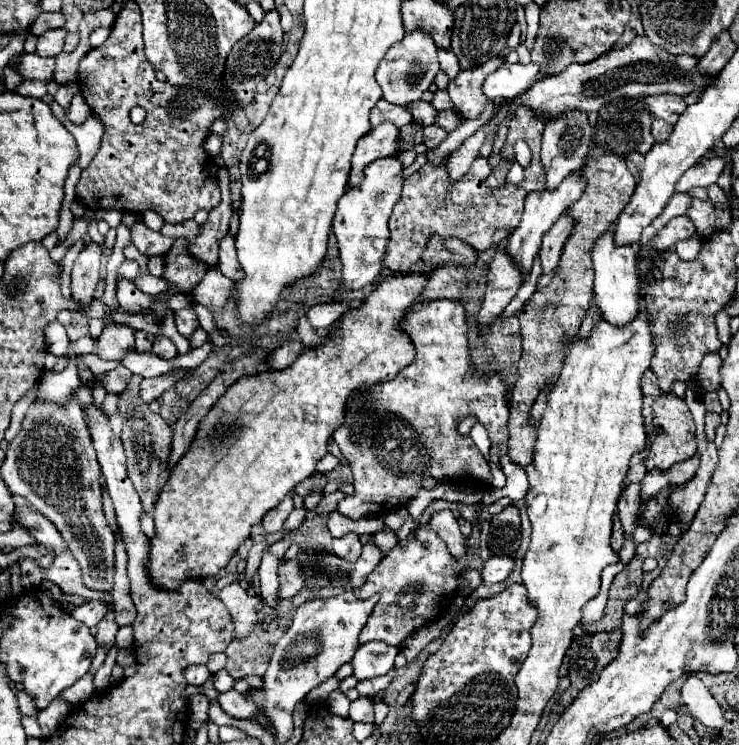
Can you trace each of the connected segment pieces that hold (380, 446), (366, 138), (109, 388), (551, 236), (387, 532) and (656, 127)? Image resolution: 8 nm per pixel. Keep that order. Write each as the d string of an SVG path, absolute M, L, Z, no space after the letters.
M435 299L423 303L405 317L403 325L415 343L415 361L405 367L393 381L373 385L371 389L357 393L347 405L345 423L333 433L333 439L339 445L341 453L347 457L355 479L355 493L347 495L337 505L337 509L351 519L365 515L383 515L383 511L391 511L399 505L409 503L417 491L421 491L423 477L453 481L467 475L487 487L491 483L489 461L479 453L469 437L463 437L459 433L459 425L465 417L473 415L487 429L491 443L503 443L509 439L509 405L505 395L505 379L499 371L479 377L473 373L463 303L459 299Z
M381 123L375 129L371 129L371 133L363 135L359 139L357 149L353 153L353 161L351 161L347 189L353 189L355 185L359 185L363 181L363 177L365 177L363 171L369 163L373 163L375 159L381 159L381 157L389 157L399 151L397 137L399 137L399 129L395 129L395 125Z
M119 367L119 369L107 371L105 377L101 379L101 385L105 387L107 393L121 393L127 387L129 377L131 377L131 371L127 367Z
M561 215L555 225L543 235L543 243L539 249L539 259L541 259L541 269L543 273L551 273L557 263L559 263L559 253L563 249L563 241L571 235L571 221L569 217Z
M385 527L385 529L381 529L379 533L375 533L375 535L371 537L371 541L373 541L373 545L379 547L383 553L389 553L391 547L397 543L397 537L395 537L395 533L393 533L389 527Z
M655 119L653 125L651 125L651 135L653 135L653 139L657 143L661 143L661 141L667 141L667 137L671 135L671 129L673 129L673 125L669 125L669 123L661 121L661 119Z

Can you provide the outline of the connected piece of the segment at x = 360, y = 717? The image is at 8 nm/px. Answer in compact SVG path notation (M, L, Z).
M359 697L357 701L351 703L351 721L361 721L361 723L373 723L373 707L369 697Z

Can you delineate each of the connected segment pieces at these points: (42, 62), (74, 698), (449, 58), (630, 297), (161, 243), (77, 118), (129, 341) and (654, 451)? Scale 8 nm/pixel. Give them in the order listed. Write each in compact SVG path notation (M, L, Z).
M23 53L17 71L19 71L25 79L53 81L55 57L39 57L37 53Z
M87 673L87 675L81 677L73 687L65 689L65 691L59 695L59 699L65 699L67 703L81 703L81 701L87 701L87 699L91 697L93 689L95 689L95 687L93 687L93 675Z
M439 49L437 55L439 55L440 69L443 69L449 77L457 77L457 73L461 69L459 69L459 61L457 61L455 53L451 49Z
M613 225L599 235L593 247L593 267L595 267L595 297L599 313L613 325L625 325L637 313L639 301L639 271L635 267L637 253L631 245L617 245L615 243L615 229Z
M143 221L133 223L131 237L133 237L133 245L143 255L163 255L163 253L167 253L167 249L171 247L171 241L173 241L173 239L163 237L161 233L149 229Z
M77 93L77 95L73 97L73 101L71 101L69 111L67 111L67 119L69 119L71 123L83 123L89 115L91 115L89 105L85 103L83 95L81 95L81 93Z
M113 325L103 329L103 333L93 339L95 353L101 359L123 359L135 351L135 331L125 325Z
M663 393L657 399L647 399L643 405L643 417L647 425L647 435L651 441L649 453L645 457L645 467L647 469L661 469L667 471L673 463L685 461L695 455L697 445L695 445L695 423L689 413L689 407L685 399L673 395L673 393Z

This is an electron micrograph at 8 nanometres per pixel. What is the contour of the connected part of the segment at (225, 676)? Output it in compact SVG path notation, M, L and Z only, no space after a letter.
M221 669L217 675L213 675L213 679L215 679L215 689L219 693L233 688L233 677L225 669Z

